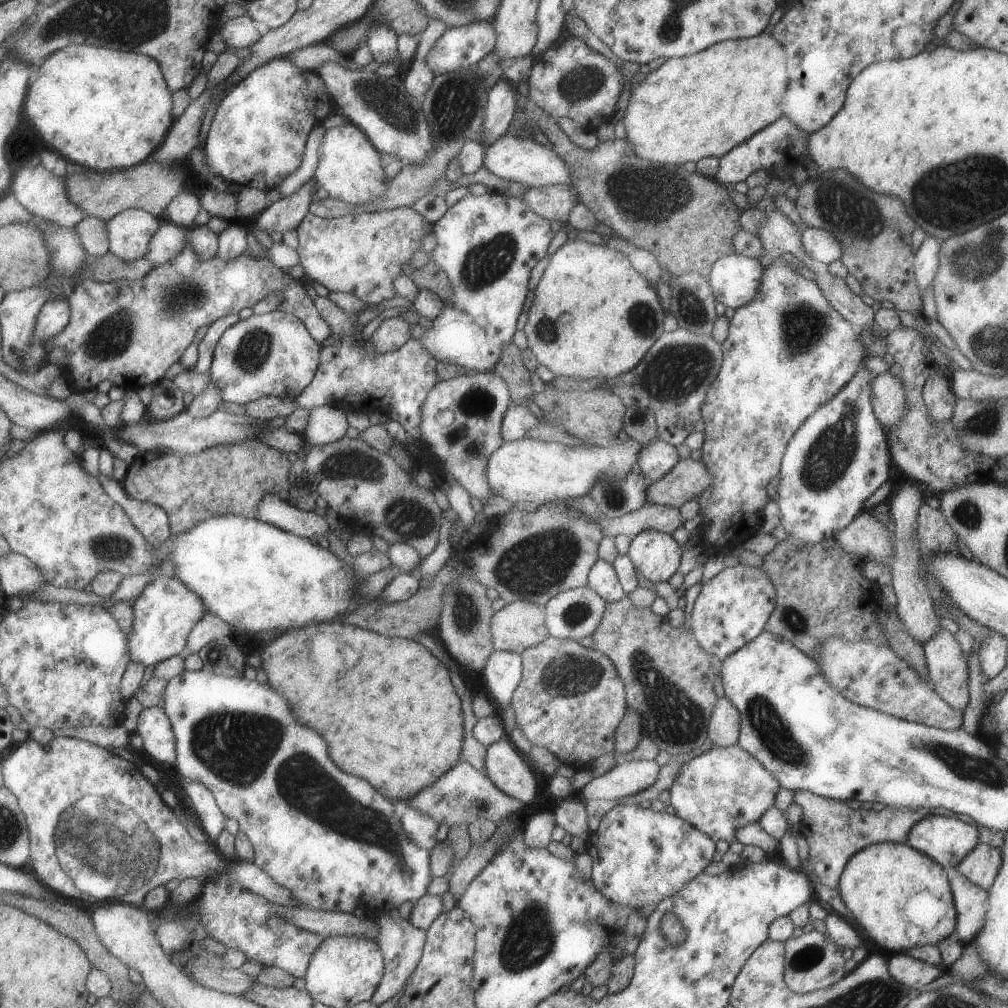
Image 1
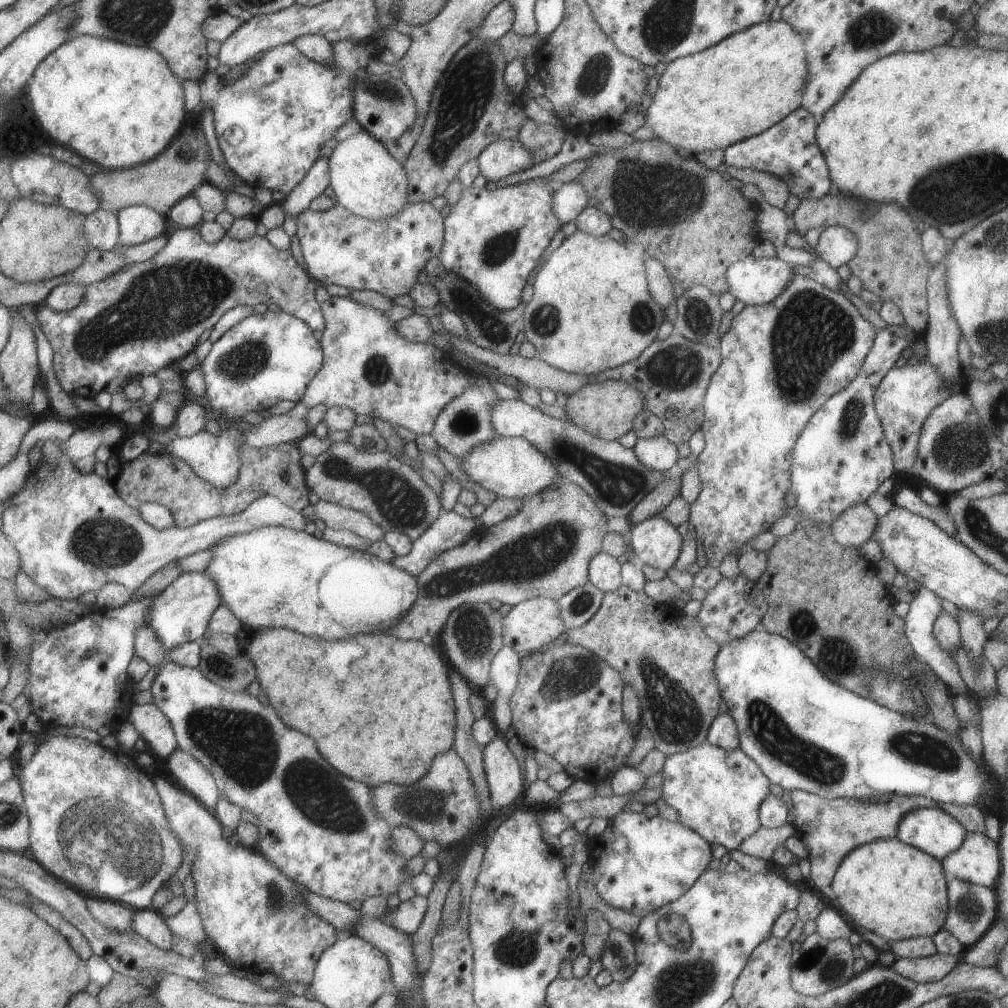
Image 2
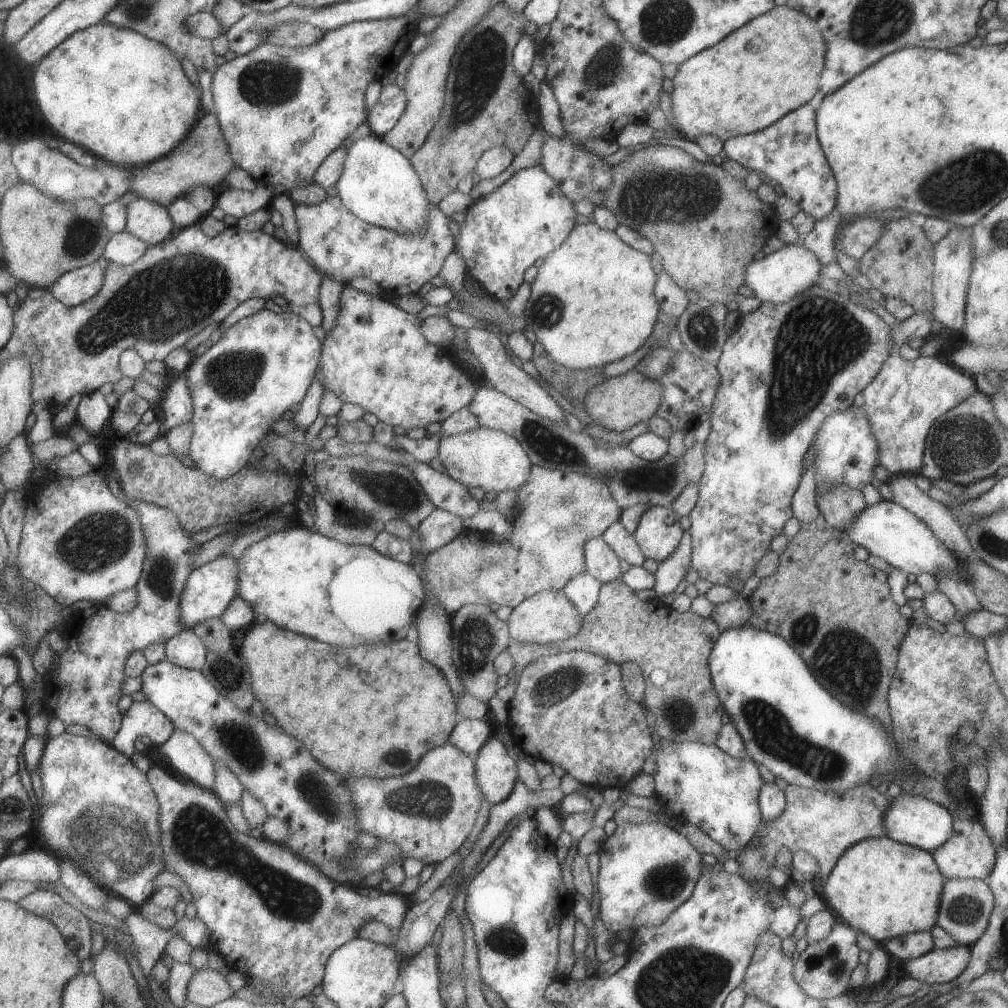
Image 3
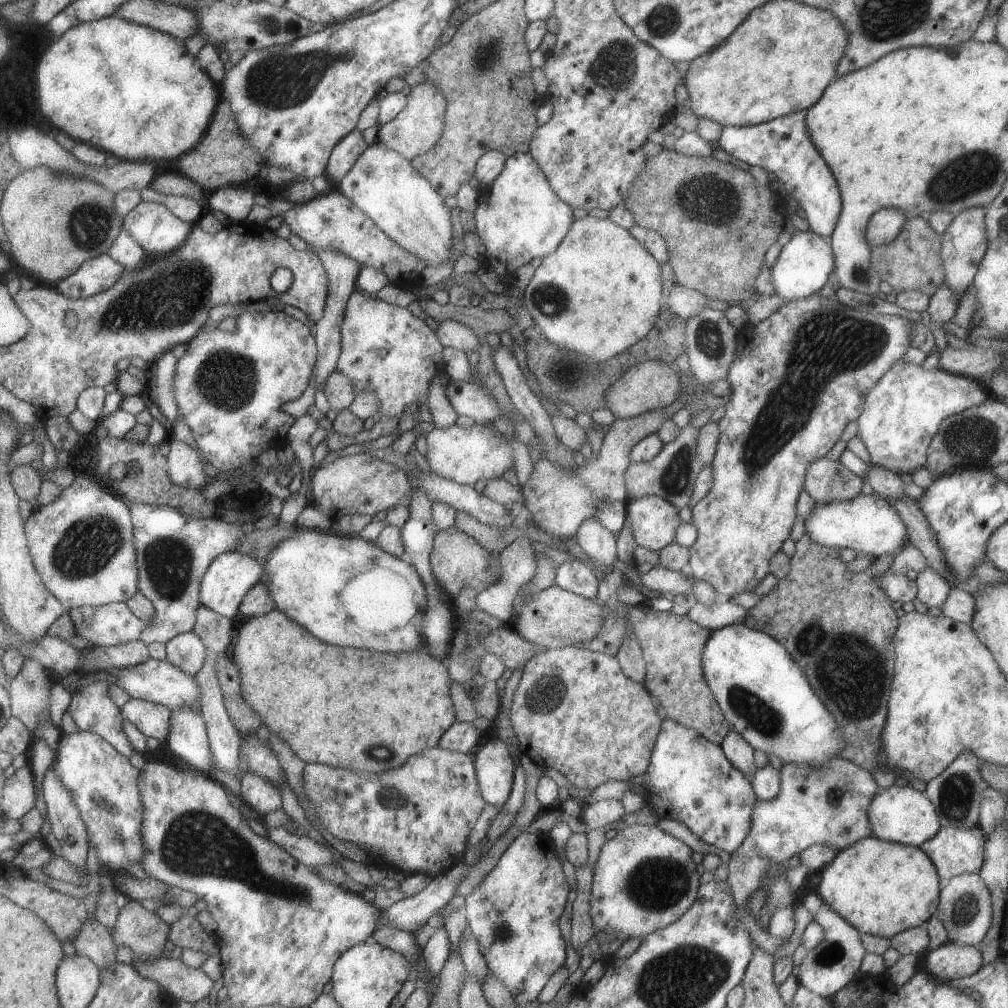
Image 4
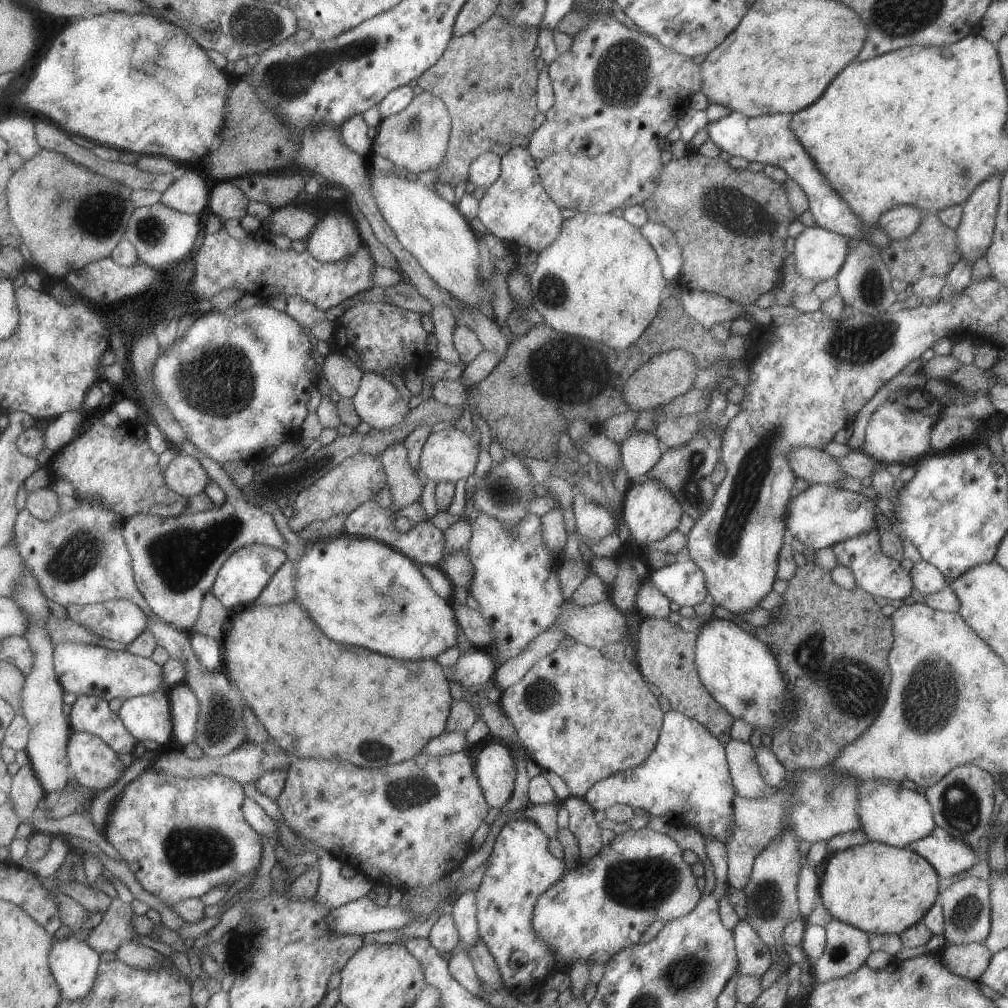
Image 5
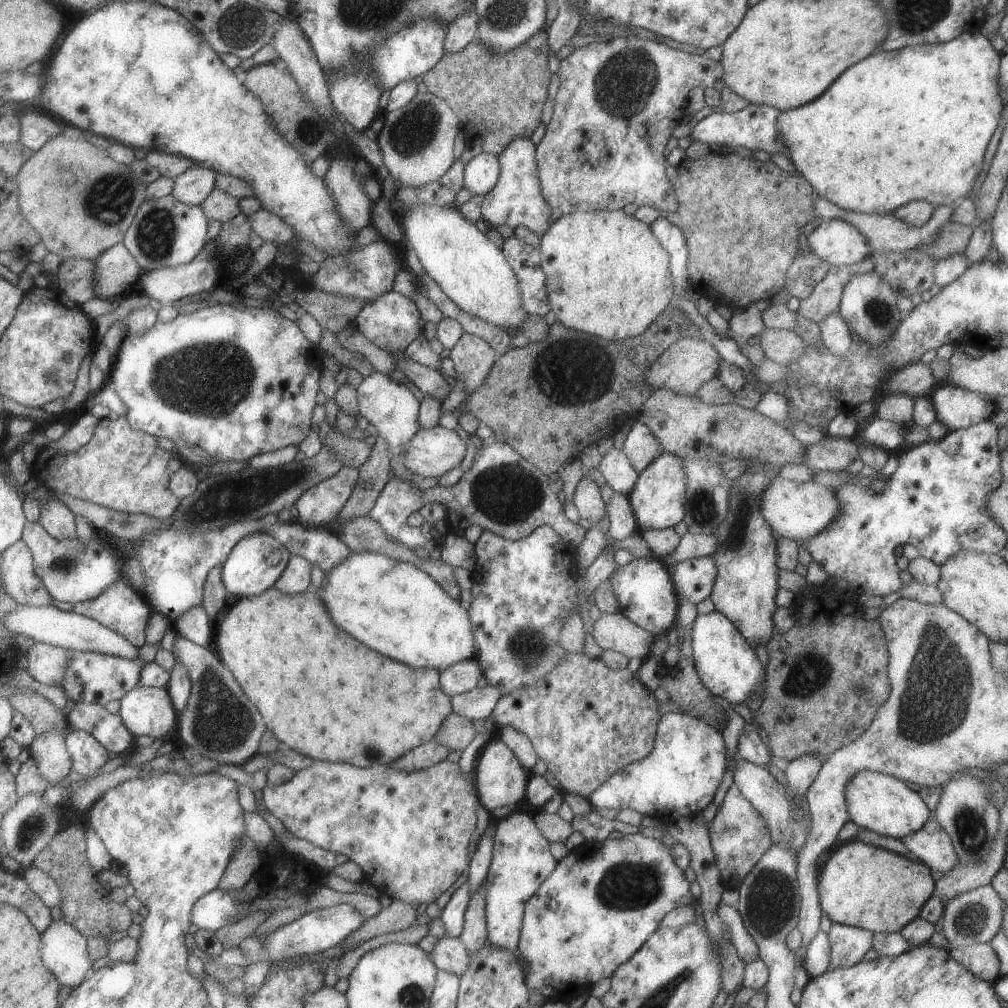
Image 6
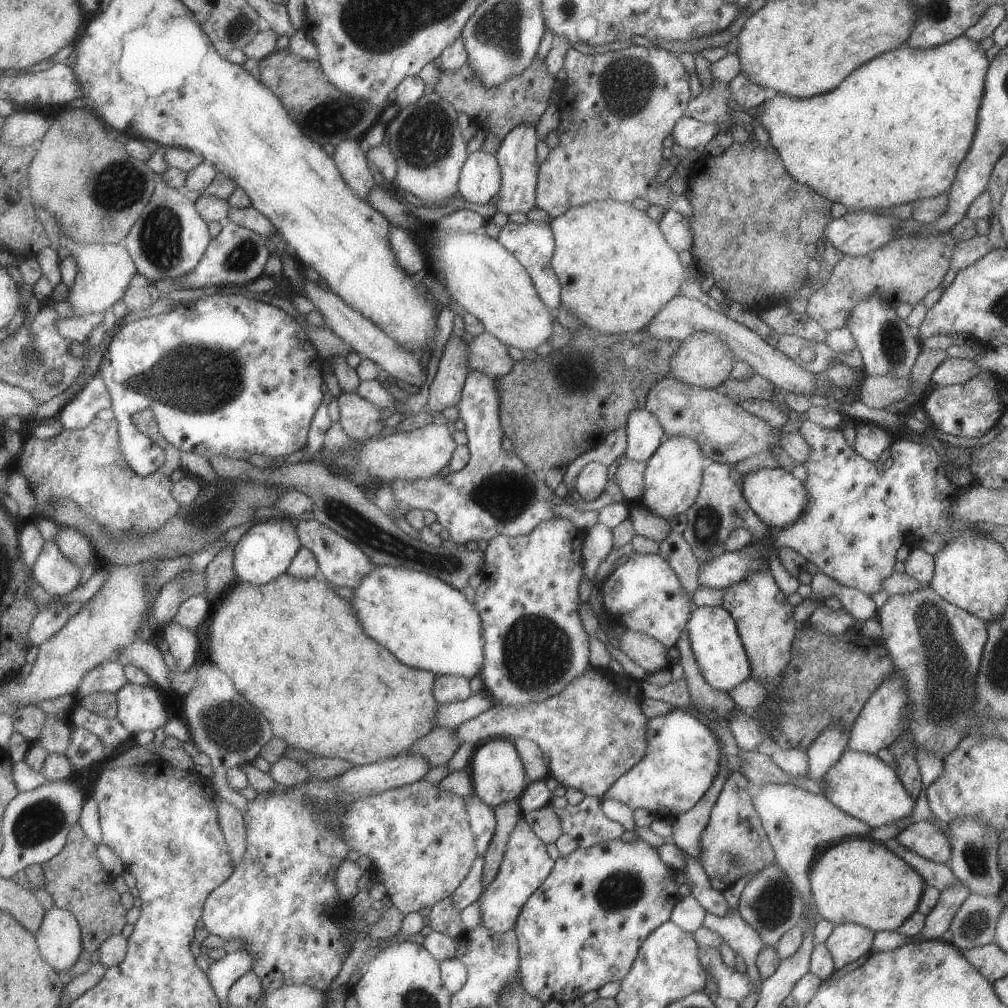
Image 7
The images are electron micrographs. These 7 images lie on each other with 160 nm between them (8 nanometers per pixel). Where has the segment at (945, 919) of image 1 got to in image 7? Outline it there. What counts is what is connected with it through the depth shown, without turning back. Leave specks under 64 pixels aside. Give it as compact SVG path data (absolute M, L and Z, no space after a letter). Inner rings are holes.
M847 838L825 849L808 872L817 916L833 925L855 923L874 932L894 931L917 908L925 881L882 843Z

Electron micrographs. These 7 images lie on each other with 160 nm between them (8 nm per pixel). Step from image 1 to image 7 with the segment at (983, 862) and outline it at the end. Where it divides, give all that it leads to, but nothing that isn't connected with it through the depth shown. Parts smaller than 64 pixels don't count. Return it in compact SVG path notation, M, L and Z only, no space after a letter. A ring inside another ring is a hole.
M917 821L901 829L896 841L908 851L934 863L947 864L951 854L946 836L927 821Z

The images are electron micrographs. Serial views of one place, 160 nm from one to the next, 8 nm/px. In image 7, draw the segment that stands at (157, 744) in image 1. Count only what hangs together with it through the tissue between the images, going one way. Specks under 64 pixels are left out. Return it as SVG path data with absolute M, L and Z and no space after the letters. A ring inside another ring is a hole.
M126 683L114 696L117 702L116 720L131 735L166 727L165 722L171 712L165 700L161 699L161 691L153 685Z

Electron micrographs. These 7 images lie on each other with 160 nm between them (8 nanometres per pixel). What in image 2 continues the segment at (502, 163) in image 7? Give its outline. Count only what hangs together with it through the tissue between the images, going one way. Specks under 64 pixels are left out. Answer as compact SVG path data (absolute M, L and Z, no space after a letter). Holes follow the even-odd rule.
M536 177L523 183L487 190L485 187L465 187L459 200L450 208L444 224L444 237L441 252L437 258L447 272L455 273L473 285L491 307L509 310L521 302L521 288L527 282L535 262L547 248L562 222L552 211L552 194L557 185L546 177Z

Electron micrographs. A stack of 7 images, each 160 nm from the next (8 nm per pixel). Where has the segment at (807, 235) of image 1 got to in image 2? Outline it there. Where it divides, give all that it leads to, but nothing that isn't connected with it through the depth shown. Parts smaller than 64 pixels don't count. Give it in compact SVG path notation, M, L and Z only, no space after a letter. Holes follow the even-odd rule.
M833 225L825 227L820 233L814 255L837 269L839 265L847 264L857 249L856 236L844 226Z

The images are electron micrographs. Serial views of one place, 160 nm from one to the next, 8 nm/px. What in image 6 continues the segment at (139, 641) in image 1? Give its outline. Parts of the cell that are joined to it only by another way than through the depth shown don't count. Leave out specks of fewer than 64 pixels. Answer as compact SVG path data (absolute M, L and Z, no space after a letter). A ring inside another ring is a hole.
M255 532L251 536L243 536L233 546L221 568L221 584L225 588L228 597L236 599L257 596L267 588L272 588L277 578L281 576L288 562L289 552L273 540L265 532Z

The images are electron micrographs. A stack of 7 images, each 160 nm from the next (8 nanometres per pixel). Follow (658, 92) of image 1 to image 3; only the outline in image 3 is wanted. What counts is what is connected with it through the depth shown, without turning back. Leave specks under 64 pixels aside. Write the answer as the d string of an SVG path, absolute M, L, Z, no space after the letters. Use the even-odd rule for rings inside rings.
M786 5L774 6L768 12L749 20L714 46L677 66L670 94L676 125L674 129L681 137L692 142L698 135L717 136L723 142L730 137L758 132L770 126L817 94L825 54L823 42L825 40L819 36L814 21Z

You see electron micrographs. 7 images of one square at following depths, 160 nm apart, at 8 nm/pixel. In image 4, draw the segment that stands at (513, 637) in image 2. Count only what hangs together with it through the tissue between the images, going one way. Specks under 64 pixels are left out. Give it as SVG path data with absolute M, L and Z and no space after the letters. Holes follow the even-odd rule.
M550 586L533 594L516 615L513 630L524 640L543 646L545 649L561 649L580 642L586 644L601 628L601 603L596 599L587 600L567 590Z

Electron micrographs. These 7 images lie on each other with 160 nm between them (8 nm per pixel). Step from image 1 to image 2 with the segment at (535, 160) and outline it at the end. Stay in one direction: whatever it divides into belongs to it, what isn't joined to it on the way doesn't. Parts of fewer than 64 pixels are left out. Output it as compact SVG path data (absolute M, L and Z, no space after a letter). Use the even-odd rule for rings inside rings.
M518 139L496 140L488 144L476 156L476 161L481 176L492 181L536 164L532 154Z

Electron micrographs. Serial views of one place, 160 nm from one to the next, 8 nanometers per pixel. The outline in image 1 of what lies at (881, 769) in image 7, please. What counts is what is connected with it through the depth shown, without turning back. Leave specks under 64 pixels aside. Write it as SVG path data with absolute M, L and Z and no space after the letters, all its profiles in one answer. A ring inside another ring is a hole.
M930 815L912 824L907 836L905 836L904 843L913 850L925 853L947 871L954 868L979 843L978 830L976 826L971 826L971 824L962 822L957 818L951 818L951 816Z

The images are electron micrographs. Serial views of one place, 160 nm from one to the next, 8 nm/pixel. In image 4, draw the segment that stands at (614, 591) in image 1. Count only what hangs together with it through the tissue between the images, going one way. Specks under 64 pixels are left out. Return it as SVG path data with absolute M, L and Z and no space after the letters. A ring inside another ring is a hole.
M593 517L577 528L576 543L597 566L613 566L617 561L616 536Z

